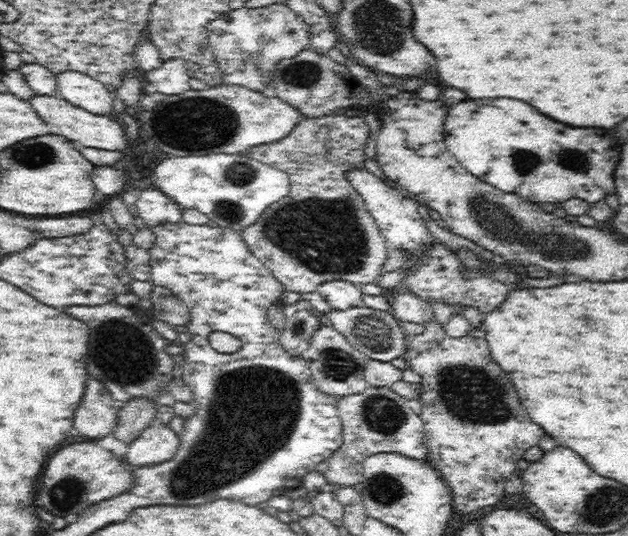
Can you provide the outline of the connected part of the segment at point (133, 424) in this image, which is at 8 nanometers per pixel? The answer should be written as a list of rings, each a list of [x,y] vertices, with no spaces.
[[[148,397],[127,400],[120,409],[118,422],[112,434],[129,445],[148,425],[155,422],[157,405]]]

